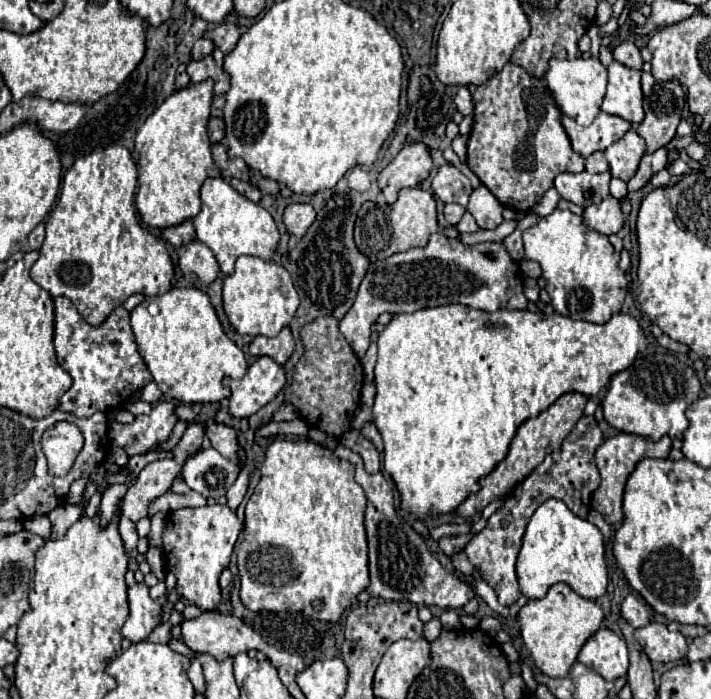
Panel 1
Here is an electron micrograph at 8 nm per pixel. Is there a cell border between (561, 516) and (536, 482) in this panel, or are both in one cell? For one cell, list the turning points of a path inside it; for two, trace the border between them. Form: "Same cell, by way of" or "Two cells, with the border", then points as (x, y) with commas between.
Two cells, with the border (520, 552), (526, 526), (532, 514), (546, 500), (551, 500), (552, 498), (562, 500), (574, 514), (577, 514), (580, 518), (587, 519)

